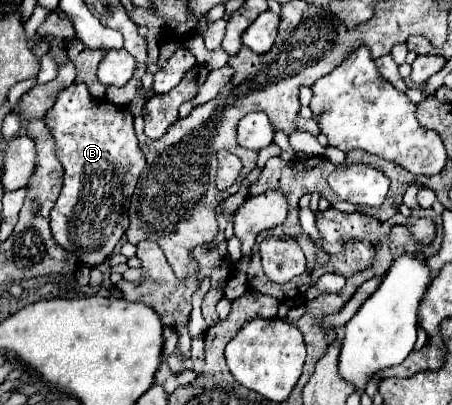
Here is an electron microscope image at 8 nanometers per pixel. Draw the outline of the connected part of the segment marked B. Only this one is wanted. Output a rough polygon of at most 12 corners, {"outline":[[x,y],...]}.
{"outline":[[57,96],[43,122],[63,188],[57,244],[99,266],[145,156],[129,108]]}

